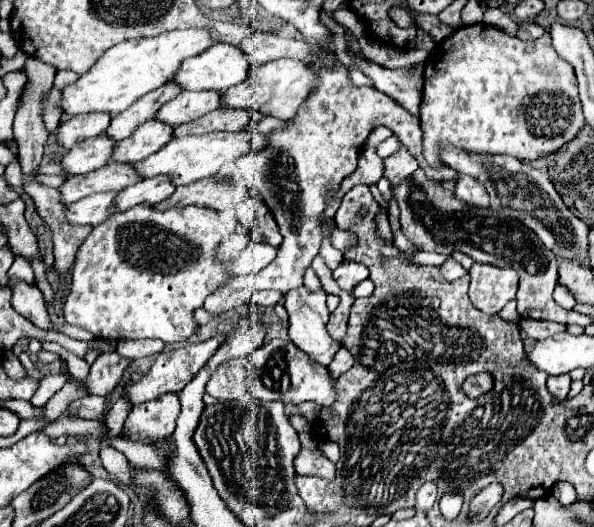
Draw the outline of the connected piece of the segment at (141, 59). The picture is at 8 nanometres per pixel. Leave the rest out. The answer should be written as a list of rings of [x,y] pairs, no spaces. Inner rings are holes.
[[[205,27],[175,29],[157,37],[123,41],[103,53],[101,59],[85,75],[81,75],[73,87],[69,85],[63,89],[61,107],[69,115],[89,111],[109,111],[117,115],[125,111],[131,103],[135,103],[139,97],[165,85],[171,75],[179,71],[179,63],[183,63],[183,59],[195,57],[201,51],[207,51],[207,47],[213,47],[215,43],[217,39]]]

